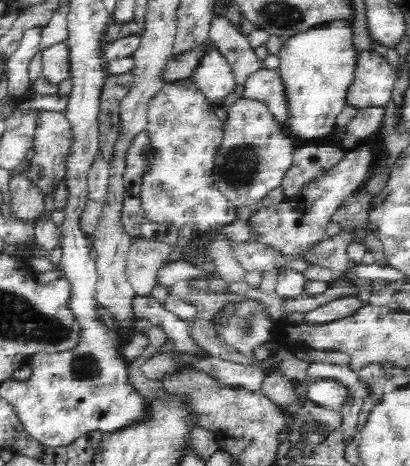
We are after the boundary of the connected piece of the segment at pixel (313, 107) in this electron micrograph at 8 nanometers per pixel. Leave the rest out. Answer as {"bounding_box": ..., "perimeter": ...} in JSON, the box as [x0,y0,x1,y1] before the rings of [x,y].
{"bounding_box":[277,21,357,145],"perimeter":[[[344,21],[322,25],[286,39],[277,53],[289,116],[284,130],[298,145],[325,139],[333,129],[337,114],[346,106],[346,92],[354,80],[357,55],[351,34],[352,28]]]}

